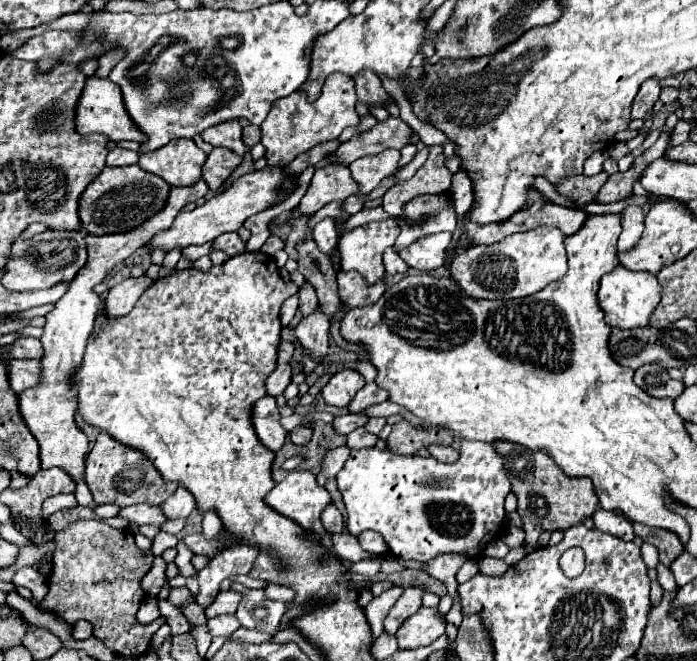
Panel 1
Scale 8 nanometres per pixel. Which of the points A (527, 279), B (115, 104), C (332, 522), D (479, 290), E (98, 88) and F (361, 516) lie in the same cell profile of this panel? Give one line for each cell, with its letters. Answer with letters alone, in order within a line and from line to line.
A D
B E
C
F

